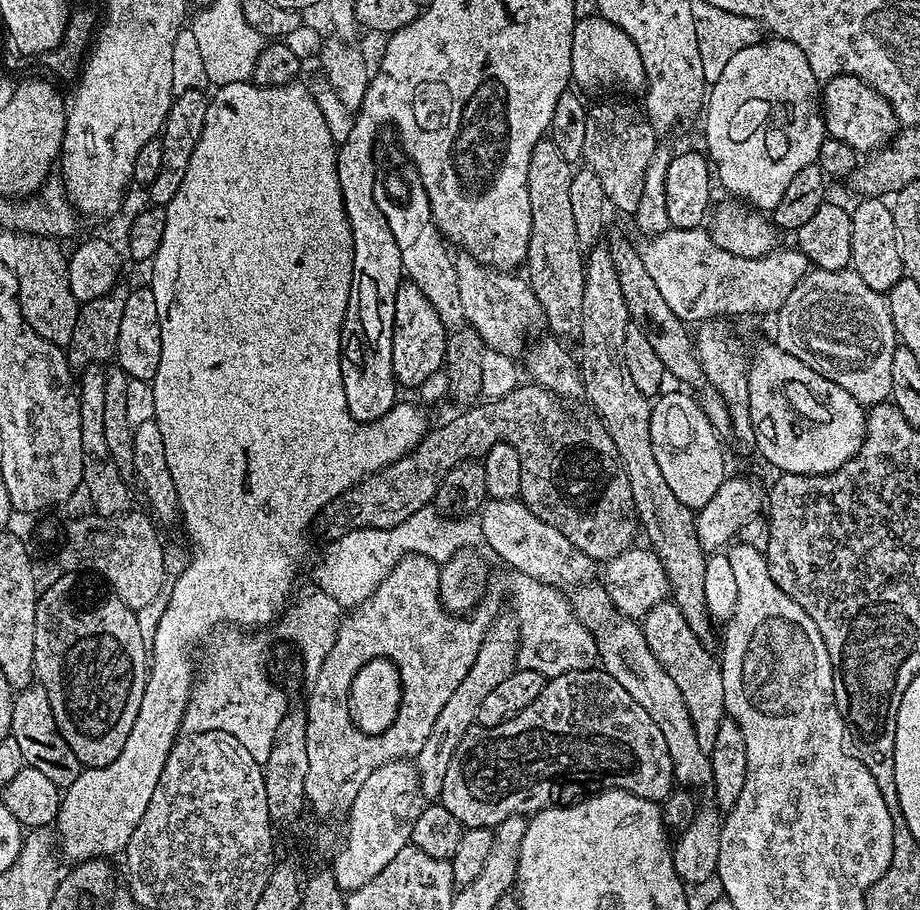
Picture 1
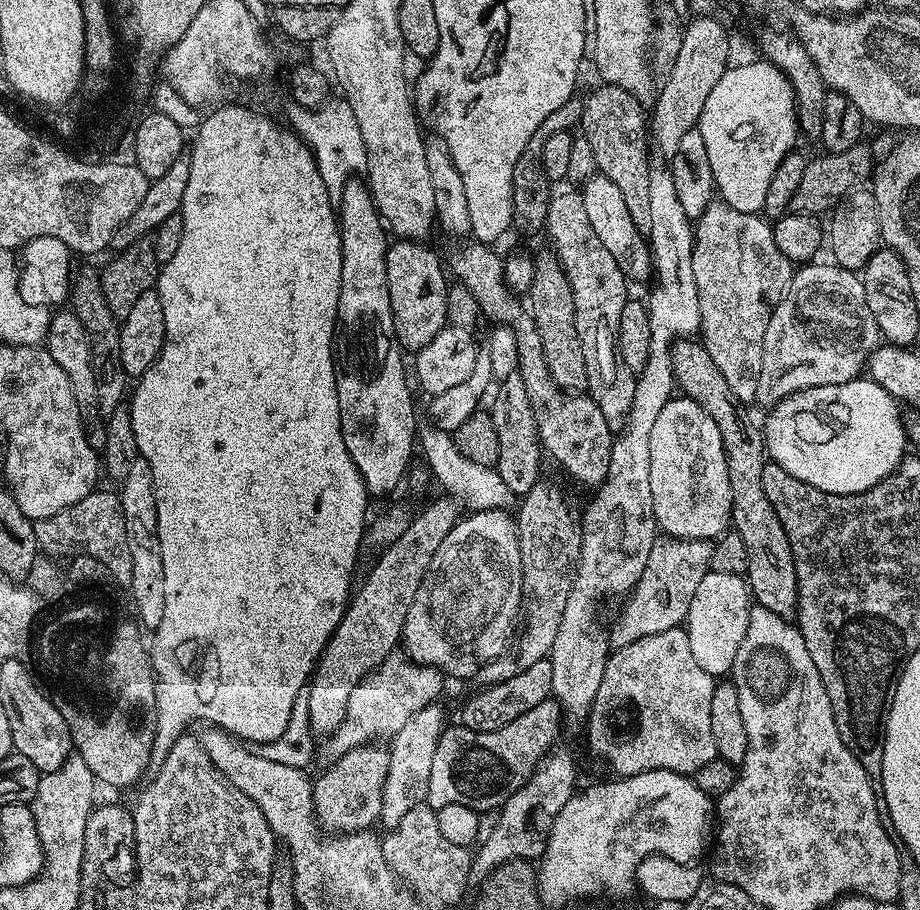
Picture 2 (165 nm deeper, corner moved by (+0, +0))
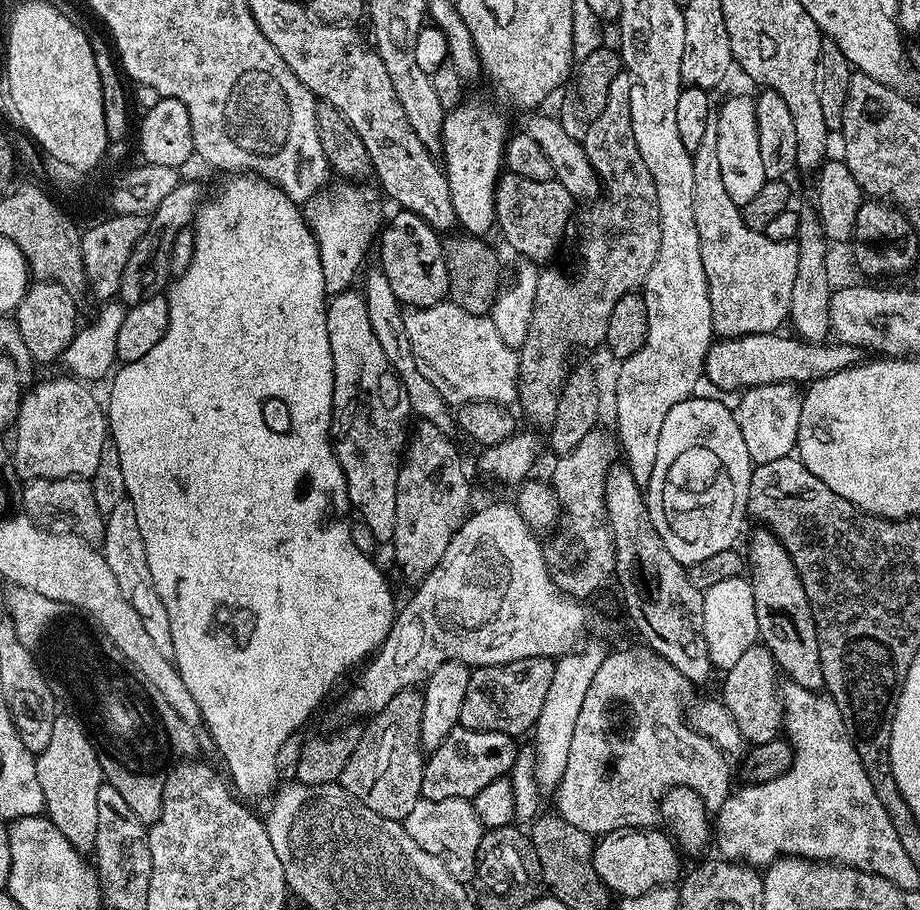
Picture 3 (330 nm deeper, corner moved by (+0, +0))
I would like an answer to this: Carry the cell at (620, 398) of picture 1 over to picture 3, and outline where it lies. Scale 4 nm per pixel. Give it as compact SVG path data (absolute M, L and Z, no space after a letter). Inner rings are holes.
M505 171L503 175L501 175L500 179L496 181L496 197L494 198L494 210L495 210L495 219L494 224L495 227L498 229L500 227L500 232L504 235L504 240L506 243L509 244L510 247L513 248L516 252L521 252L524 255L523 259L528 262L548 262L552 255L556 252L556 247L559 246L560 243L564 240L564 235L569 235L570 232L570 225L573 223L574 220L574 212L572 216L572 207L574 207L574 201L572 195L568 193L566 190L566 186L562 186L557 182L555 178L551 180L547 180L546 182L534 182L530 178L518 178L518 174L514 174L510 171Z

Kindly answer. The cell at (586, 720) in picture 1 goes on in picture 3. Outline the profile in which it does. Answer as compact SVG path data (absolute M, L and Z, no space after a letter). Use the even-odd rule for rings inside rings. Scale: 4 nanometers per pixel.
M457 726L424 761L421 797L425 800L462 798L471 800L492 780L507 777L516 760L518 744L513 737L497 732L475 732Z

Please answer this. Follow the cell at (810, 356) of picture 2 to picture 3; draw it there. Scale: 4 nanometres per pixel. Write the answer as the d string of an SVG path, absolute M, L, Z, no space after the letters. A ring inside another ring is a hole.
M767 384L747 389L743 395L735 414L753 465L793 455L796 452L798 422L802 418L801 389L794 384Z

